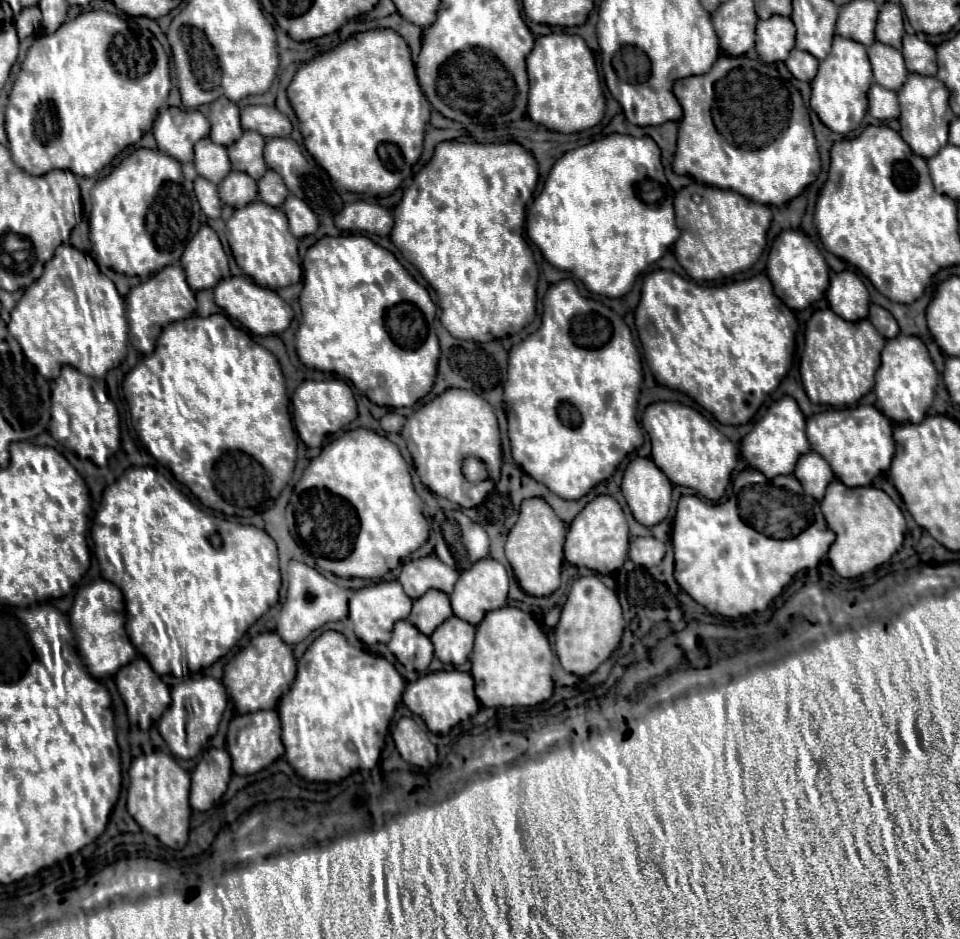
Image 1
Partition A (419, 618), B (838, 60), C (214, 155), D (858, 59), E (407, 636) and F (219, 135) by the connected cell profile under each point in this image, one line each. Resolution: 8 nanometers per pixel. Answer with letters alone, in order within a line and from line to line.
A
B D
C
E
F

